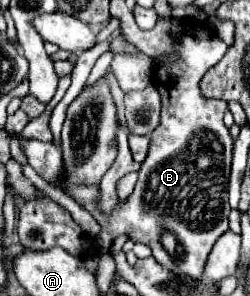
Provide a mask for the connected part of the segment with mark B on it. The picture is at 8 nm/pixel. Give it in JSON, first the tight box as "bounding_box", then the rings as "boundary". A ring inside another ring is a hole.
{"bounding_box":[22,23,232,279],"boundary":[[[186,23],[184,27],[184,39],[178,43],[180,49],[180,59],[174,61],[172,65],[157,64],[155,70],[154,84],[161,96],[161,121],[158,129],[152,133],[148,157],[144,159],[140,173],[138,173],[138,183],[134,187],[134,193],[126,201],[118,201],[110,213],[104,213],[100,207],[102,191],[98,185],[76,185],[64,183],[64,159],[62,151],[52,145],[52,143],[42,143],[42,141],[24,141],[22,149],[28,157],[28,163],[36,169],[36,173],[46,179],[52,185],[58,185],[66,195],[74,197],[80,205],[86,207],[86,211],[92,213],[92,217],[100,223],[100,233],[94,239],[94,245],[98,247],[100,253],[108,253],[112,241],[120,235],[126,235],[134,243],[144,243],[152,249],[154,259],[170,269],[176,275],[186,275],[192,279],[202,279],[204,267],[210,255],[210,249],[218,241],[222,233],[228,231],[228,213],[230,213],[230,203],[228,203],[228,179],[230,179],[230,161],[232,161],[232,139],[228,135],[228,129],[224,127],[222,119],[224,113],[228,111],[228,101],[222,99],[206,99],[200,95],[198,81],[200,77],[216,65],[224,53],[226,53],[226,43],[216,35],[216,31],[210,25],[190,25]],[[170,235],[172,243],[164,243],[164,237]]]}

